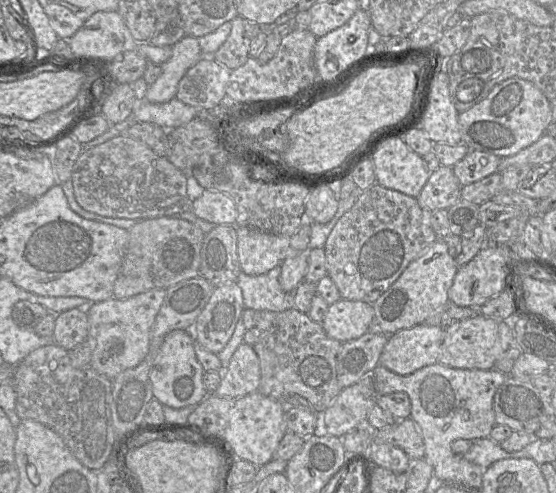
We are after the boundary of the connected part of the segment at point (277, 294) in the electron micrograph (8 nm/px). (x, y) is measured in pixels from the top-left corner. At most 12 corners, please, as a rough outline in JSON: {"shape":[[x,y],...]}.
{"shape":[[281,265],[261,275],[241,271],[244,308],[281,312],[293,293],[279,283]]}

